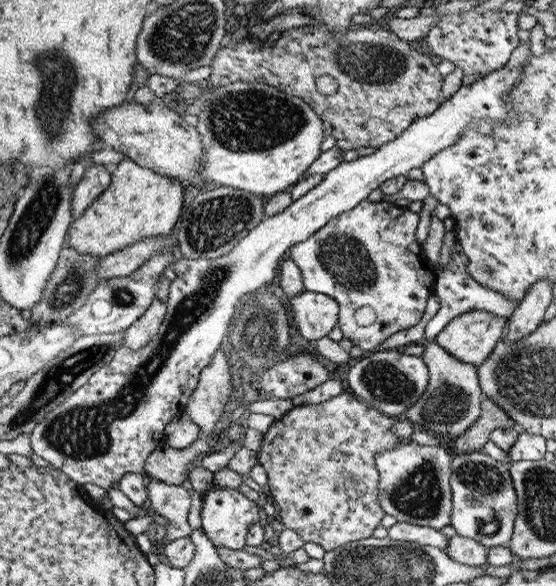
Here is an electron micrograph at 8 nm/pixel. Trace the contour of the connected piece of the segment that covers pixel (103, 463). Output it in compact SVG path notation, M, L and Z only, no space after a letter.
M521 41L520 46L503 68L489 72L487 76L476 79L470 85L461 86L449 100L443 101L434 113L417 118L395 140L389 140L387 144L378 147L378 151L368 156L359 156L351 162L343 161L337 168L324 175L317 186L293 201L283 212L262 219L229 253L211 259L204 257L198 260L179 256L179 259L174 262L177 276L170 284L166 316L160 324L159 332L139 352L131 350L129 346L121 345L110 360L110 364L105 364L75 394L67 396L67 400L63 400L58 407L44 415L43 420L39 420L34 425L33 432L29 434L33 452L61 470L73 482L83 485L95 484L105 490L108 490L113 482L119 483L121 478L129 472L141 474L151 452L167 446L165 426L171 422L171 418L175 418L175 414L179 414L185 408L188 398L199 385L201 372L209 366L213 354L220 349L223 338L227 336L240 303L255 290L266 286L275 276L278 276L280 264L288 251L295 244L308 240L331 218L343 211L354 209L361 201L367 199L372 190L380 188L386 180L397 175L407 176L409 170L423 167L423 163L427 163L433 155L455 143L463 135L467 123L483 118L503 123L509 117L511 91L529 55L533 55L530 42Z

